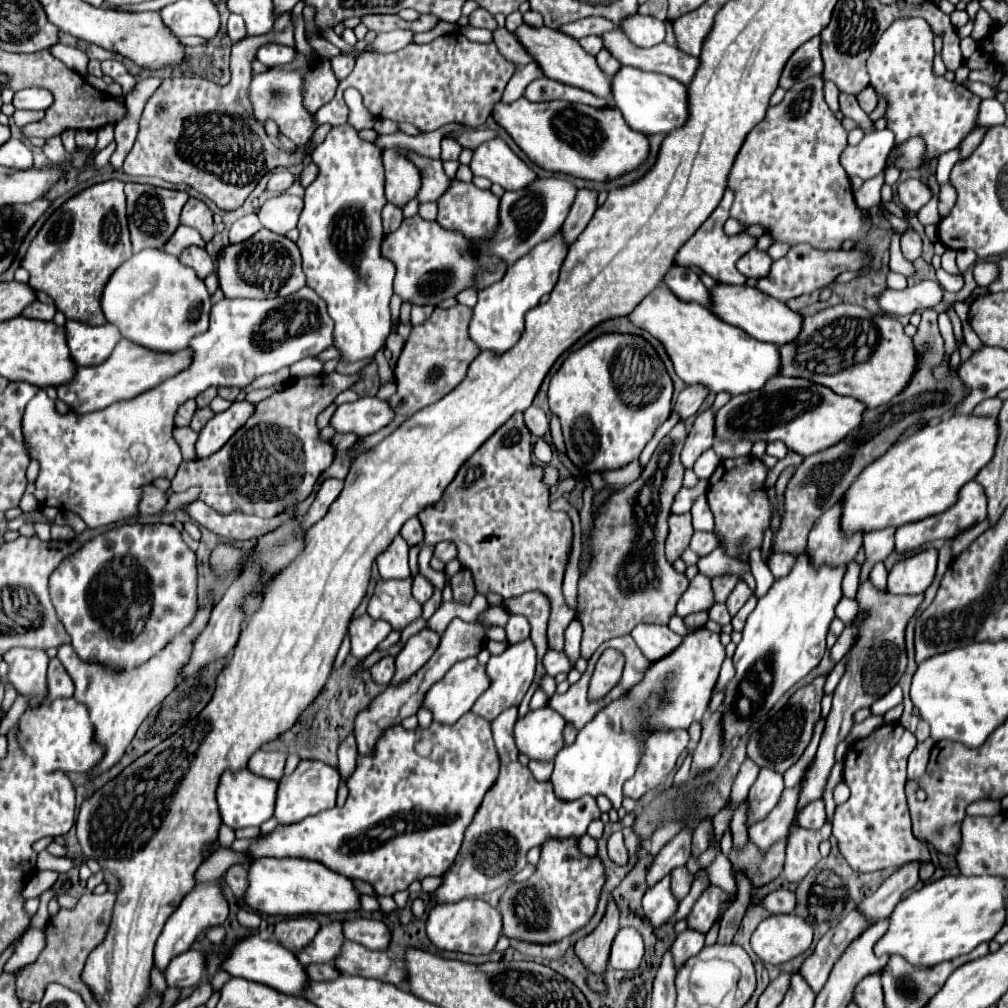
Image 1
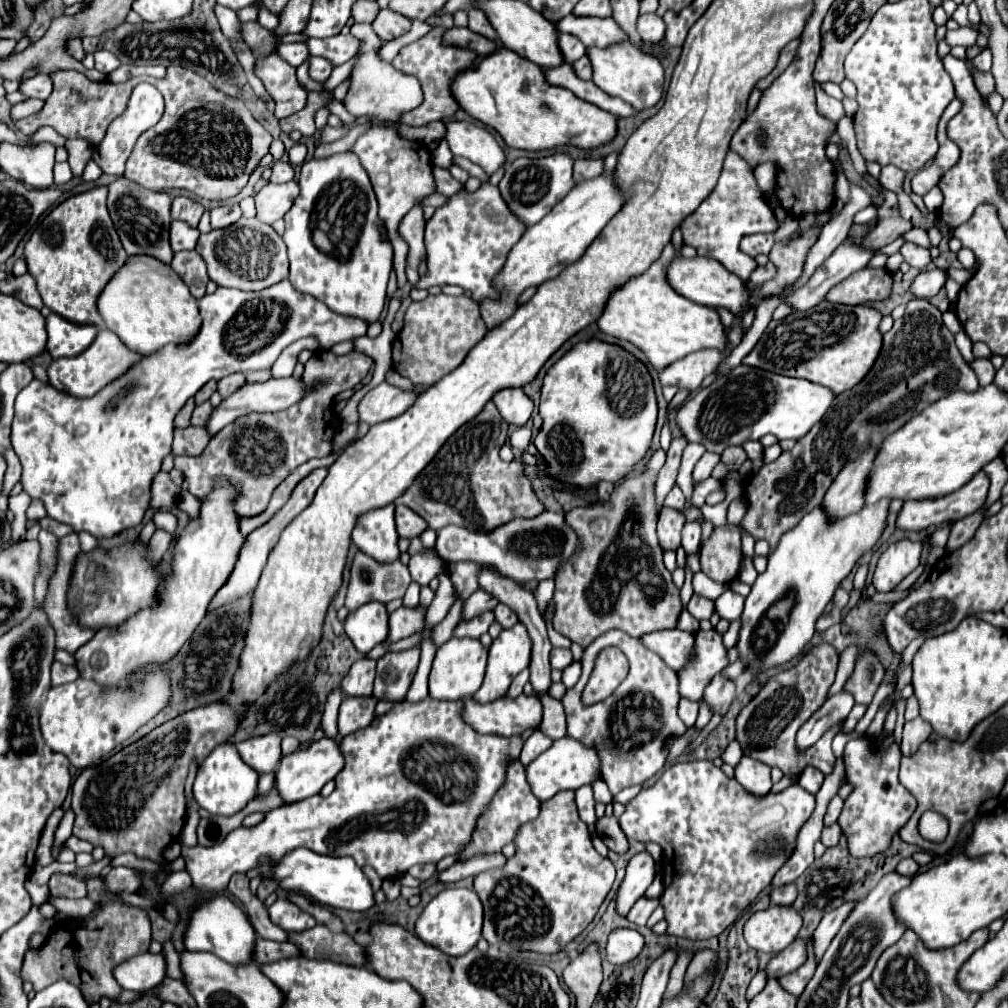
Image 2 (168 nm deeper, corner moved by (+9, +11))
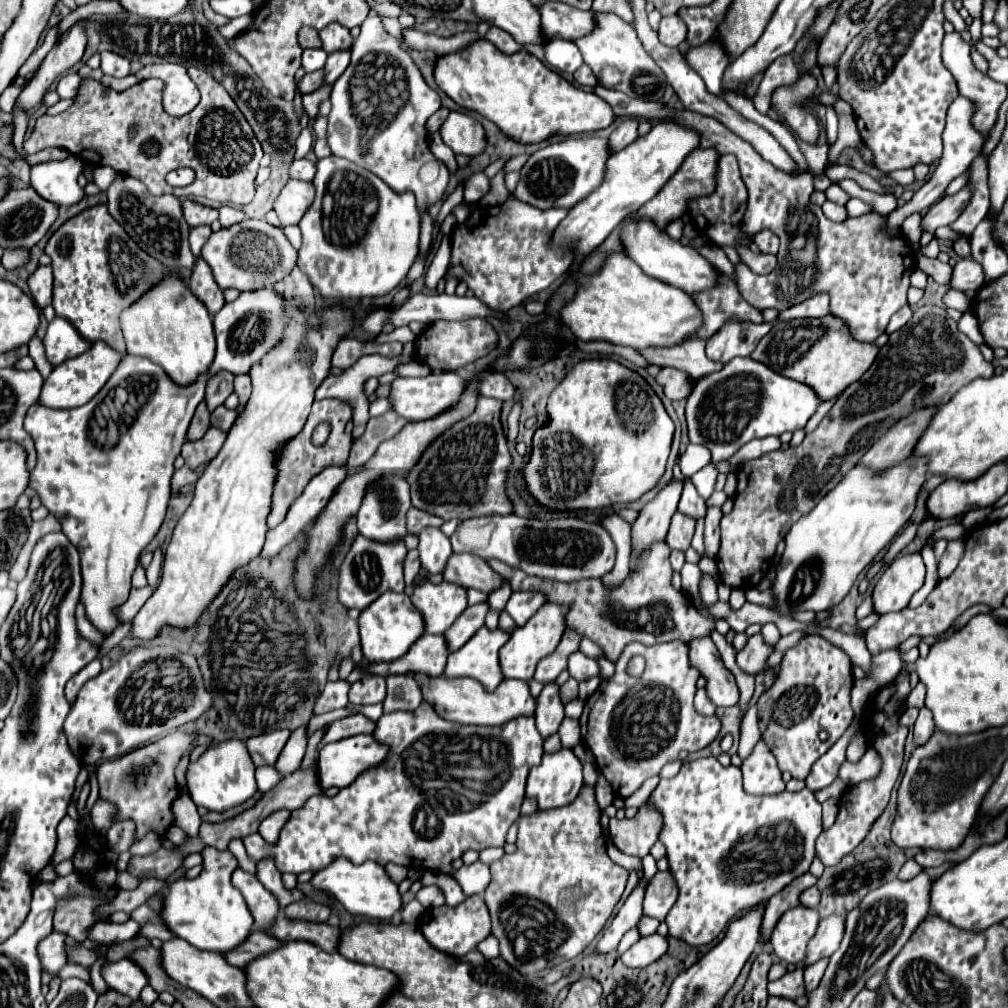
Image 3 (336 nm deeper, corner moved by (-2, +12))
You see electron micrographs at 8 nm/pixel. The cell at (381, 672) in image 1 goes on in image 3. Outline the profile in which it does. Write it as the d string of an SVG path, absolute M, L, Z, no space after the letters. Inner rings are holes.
M364 676L360 682L350 686L350 702L356 706L378 704L386 698L386 682L382 676Z

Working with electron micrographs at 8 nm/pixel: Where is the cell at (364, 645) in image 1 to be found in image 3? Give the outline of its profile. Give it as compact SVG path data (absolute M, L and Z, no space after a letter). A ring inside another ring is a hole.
M390 590L362 610L358 624L362 638L362 654L368 662L392 662L400 658L424 634L424 618L414 608L410 598L406 594L390 594Z

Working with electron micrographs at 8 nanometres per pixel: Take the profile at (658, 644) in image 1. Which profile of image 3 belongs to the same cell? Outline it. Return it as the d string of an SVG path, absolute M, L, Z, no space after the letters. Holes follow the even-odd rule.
M698 638L690 644L690 662L696 666L702 676L706 678L706 692L708 698L716 706L736 706L738 704L738 686L732 676L722 664L722 658L710 638Z

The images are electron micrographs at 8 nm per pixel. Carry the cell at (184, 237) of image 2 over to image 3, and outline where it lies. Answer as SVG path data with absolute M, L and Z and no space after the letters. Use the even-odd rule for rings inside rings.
M196 226L190 230L190 246L192 246L194 256L200 256L200 250L206 244L206 240L210 238L210 234L212 234L210 226Z

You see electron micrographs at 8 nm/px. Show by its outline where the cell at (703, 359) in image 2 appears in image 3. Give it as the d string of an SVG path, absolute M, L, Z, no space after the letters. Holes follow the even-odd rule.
M728 320L722 330L706 342L706 356L718 362L730 362L736 356L750 356L756 344L770 332L772 324Z

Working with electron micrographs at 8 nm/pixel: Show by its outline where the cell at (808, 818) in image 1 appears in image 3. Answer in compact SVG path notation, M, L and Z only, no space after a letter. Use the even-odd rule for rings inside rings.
M714 756L684 762L674 778L660 780L650 802L664 816L660 840L666 846L670 874L680 888L680 896L666 916L668 934L690 946L712 942L726 930L730 920L772 898L794 878L806 874L814 860L814 842L822 832L822 806L808 788L800 792L784 790L774 796L750 796L742 790L740 768L722 766Z

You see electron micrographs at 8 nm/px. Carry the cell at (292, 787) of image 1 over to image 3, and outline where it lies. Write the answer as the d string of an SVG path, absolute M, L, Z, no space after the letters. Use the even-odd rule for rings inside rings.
M362 734L332 742L320 750L318 760L318 780L322 790L326 788L346 788L350 786L362 770L370 770L382 762L388 754L386 746L374 738L374 734Z

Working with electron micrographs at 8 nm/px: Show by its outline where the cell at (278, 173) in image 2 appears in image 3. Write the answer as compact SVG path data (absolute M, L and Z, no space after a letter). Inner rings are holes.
M302 158L302 160L296 160L292 166L290 166L290 178L298 178L298 180L306 180L310 182L316 174L316 164Z

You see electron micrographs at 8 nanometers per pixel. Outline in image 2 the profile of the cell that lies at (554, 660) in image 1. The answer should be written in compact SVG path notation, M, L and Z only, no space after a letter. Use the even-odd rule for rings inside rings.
M551 649L551 667L565 669L573 661L573 655L569 649Z

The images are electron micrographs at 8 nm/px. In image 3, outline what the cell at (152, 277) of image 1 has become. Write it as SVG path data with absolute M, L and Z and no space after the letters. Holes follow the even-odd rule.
M174 274L164 278L156 288L148 290L138 302L126 308L120 316L128 354L144 356L162 366L170 380L180 386L190 386L210 368L214 360L214 328L206 306L182 284Z

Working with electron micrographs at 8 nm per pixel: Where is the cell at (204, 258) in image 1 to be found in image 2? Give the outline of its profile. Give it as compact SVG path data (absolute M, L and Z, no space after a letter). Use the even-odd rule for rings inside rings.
M195 249L193 251L175 253L173 261L171 261L171 267L187 283L187 287L189 287L193 297L201 299L205 295L205 285L209 281L207 265L203 263L203 257Z

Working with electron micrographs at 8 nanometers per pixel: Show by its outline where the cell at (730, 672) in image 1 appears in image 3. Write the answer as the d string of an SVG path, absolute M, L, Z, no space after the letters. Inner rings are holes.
M772 622L766 623L762 626L761 634L764 641L770 645L775 645L781 637L777 626Z

